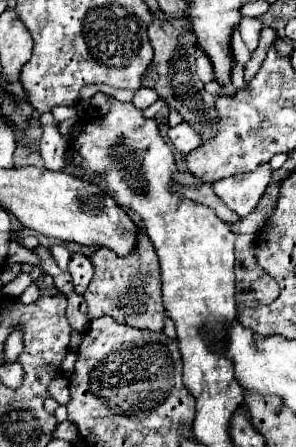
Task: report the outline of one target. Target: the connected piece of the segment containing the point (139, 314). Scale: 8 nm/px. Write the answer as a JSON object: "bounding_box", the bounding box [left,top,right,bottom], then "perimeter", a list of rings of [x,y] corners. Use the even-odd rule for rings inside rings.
{"bounding_box":[84,234,164,332],"perimeter":[[[144,234],[138,238],[138,246],[132,254],[120,258],[112,250],[100,248],[92,256],[94,266],[94,278],[88,284],[84,298],[88,302],[88,316],[100,318],[104,314],[112,316],[116,322],[162,332],[164,328],[164,306],[162,306],[162,282],[160,282],[160,268],[158,268],[158,256],[150,242],[150,238]],[[140,264],[144,264],[144,284],[142,284],[142,272]]]}

